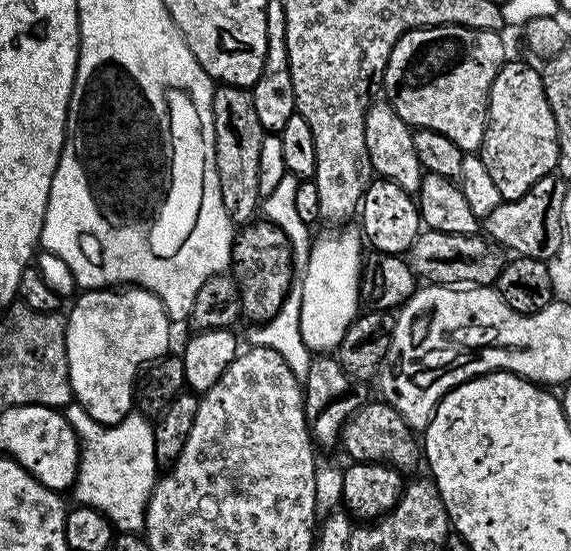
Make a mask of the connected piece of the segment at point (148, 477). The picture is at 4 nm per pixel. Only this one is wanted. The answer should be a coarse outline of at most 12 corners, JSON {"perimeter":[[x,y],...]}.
{"perimeter":[[132,411],[79,454],[77,502],[145,530],[153,424]]}

